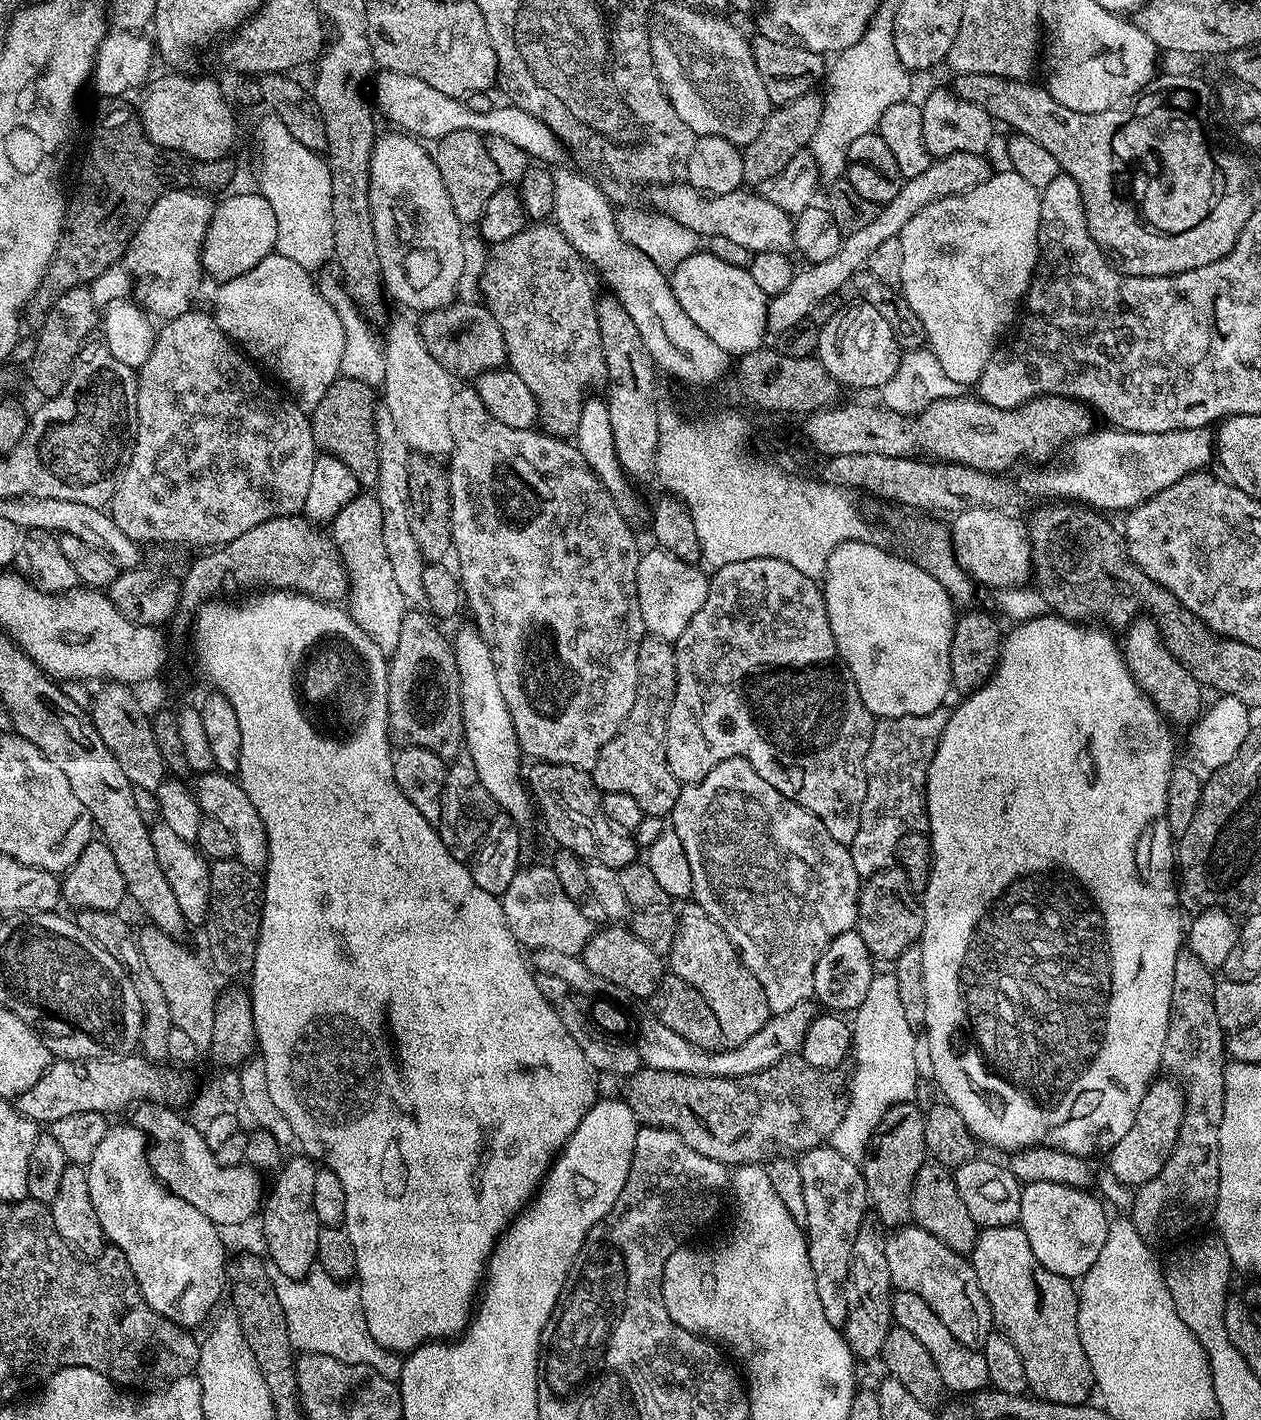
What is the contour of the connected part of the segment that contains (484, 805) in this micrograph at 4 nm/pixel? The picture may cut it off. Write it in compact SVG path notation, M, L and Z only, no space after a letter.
M468 755L457 756L447 765L447 770L444 779L444 798L440 801L438 831L446 850L450 850L454 858L467 861L475 854L486 830L490 830L490 824L498 809L490 790L482 786L482 778L478 778L478 770L474 770L474 762Z

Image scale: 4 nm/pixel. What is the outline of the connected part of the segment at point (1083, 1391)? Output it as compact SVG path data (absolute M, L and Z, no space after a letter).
M1018 1226L983 1229L970 1253L972 1269L990 1306L993 1325L1018 1350L1026 1366L1031 1395L1037 1400L1083 1404L1093 1395L1094 1381L1078 1334L1078 1299L1073 1281L1050 1274L1034 1258L1030 1238Z

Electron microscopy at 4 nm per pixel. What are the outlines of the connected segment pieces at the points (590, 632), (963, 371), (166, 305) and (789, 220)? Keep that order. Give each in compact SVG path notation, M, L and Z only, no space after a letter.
M457 387L450 398L450 438L452 451L446 464L450 498L452 499L452 547L454 557L460 563L458 575L466 608L472 611L474 627L488 644L494 658L494 670L498 674L498 686L502 686L502 698L510 710L514 722L514 734L525 757L546 764L561 764L590 770L595 766L598 754L614 734L626 722L634 706L638 690L638 650L644 641L645 631L642 610L638 602L638 562L642 555L636 549L629 521L620 513L612 495L602 486L600 479L590 470L586 458L578 451L575 443L564 438L549 436L540 430L515 428L498 422L482 406L475 387Z
M997 171L982 186L974 186L974 190L930 202L900 231L902 282L899 291L903 292L910 310L918 314L927 347L942 362L942 370L961 386L979 381L986 362L998 347L996 339L1004 328L1013 327L1022 301L1028 295L1028 286L1040 263L1040 193L1041 189L1030 186L1022 174Z
M173 186L163 192L150 206L146 218L138 226L138 230L132 235L132 242L126 253L126 267L134 281L134 296L137 301L153 317L167 322L186 314L193 307L192 299L200 288L200 276L202 277L202 249L206 230L212 221L214 200L203 196L200 192L187 192L184 186Z
M669 182L659 185L653 192L656 192L652 196L653 202L656 203L653 204L655 211L664 213L682 226L688 227L701 238L731 238L733 242L746 246L746 250L754 254L788 254L793 251L793 217L755 191L741 190L721 196L709 196L687 182Z

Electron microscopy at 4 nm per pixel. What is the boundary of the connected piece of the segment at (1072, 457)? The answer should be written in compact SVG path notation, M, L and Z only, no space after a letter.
M1104 426L1104 429L1093 430L1078 436L1075 440L1067 445L1066 453L1068 452L1068 461L1065 464L1060 464L1057 468L1048 468L1045 472L1040 472L1032 480L1032 488L1036 492L1045 492L1048 498L1065 498L1070 502L1081 502L1083 505L1089 506L1094 510L1103 510L1105 513L1120 512L1119 514L1127 513L1133 508L1137 508L1139 504L1145 504L1148 499L1154 494L1158 494L1162 490L1166 490L1178 482L1182 478L1186 478L1191 472L1199 472L1209 467L1208 463L1213 463L1214 460L1214 436L1208 428L1187 428L1186 430L1174 430L1173 432L1163 432L1162 434L1142 434L1141 432L1122 432L1111 426Z

